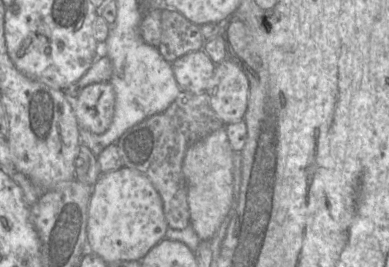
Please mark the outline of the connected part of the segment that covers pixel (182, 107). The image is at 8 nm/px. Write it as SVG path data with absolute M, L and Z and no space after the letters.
M181 91L165 111L152 115L128 129L115 143L123 167L134 169L145 175L160 195L168 227L182 230L190 224L187 182L182 171L187 149L225 126L211 108L206 92L190 94Z

